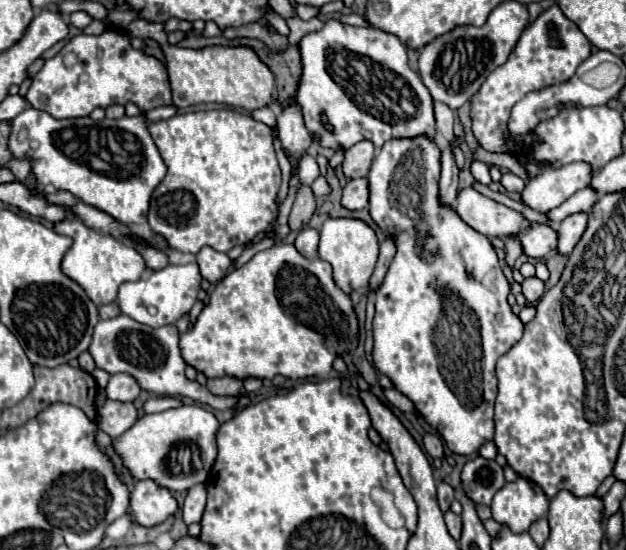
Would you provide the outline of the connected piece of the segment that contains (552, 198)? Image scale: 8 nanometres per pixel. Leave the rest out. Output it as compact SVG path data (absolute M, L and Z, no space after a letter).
M574 161L562 167L548 167L534 179L526 181L522 199L532 209L546 213L564 203L580 187L588 187L592 175L594 167L586 161Z

